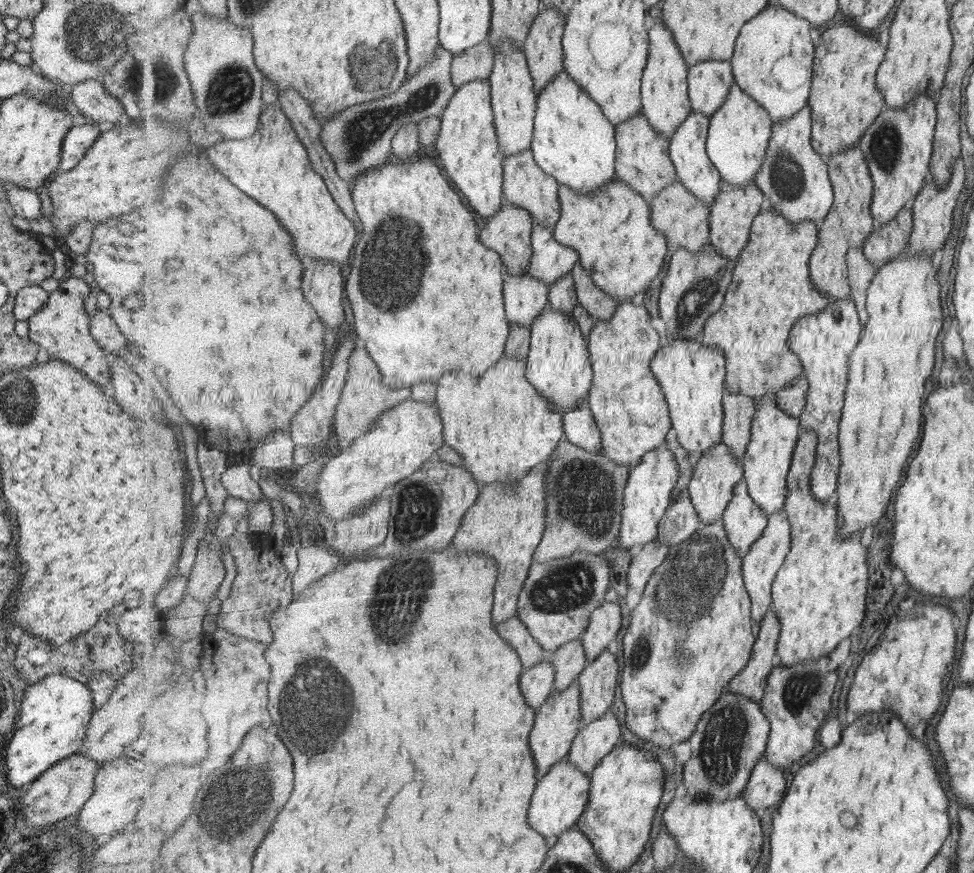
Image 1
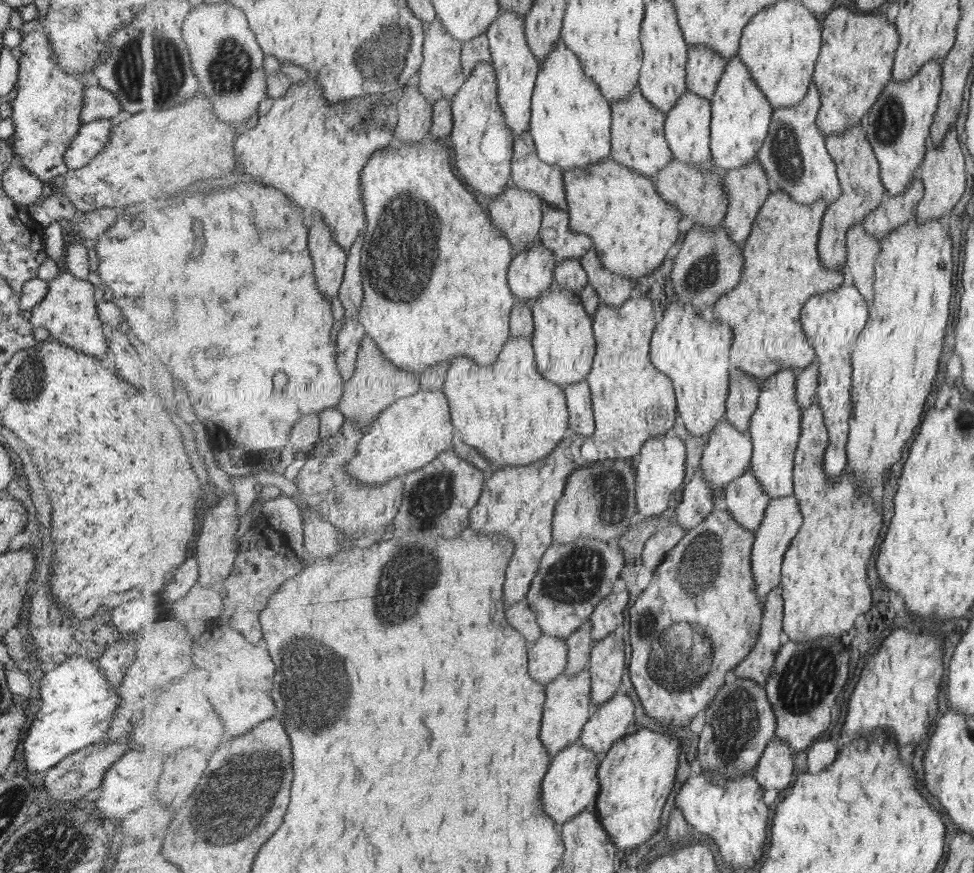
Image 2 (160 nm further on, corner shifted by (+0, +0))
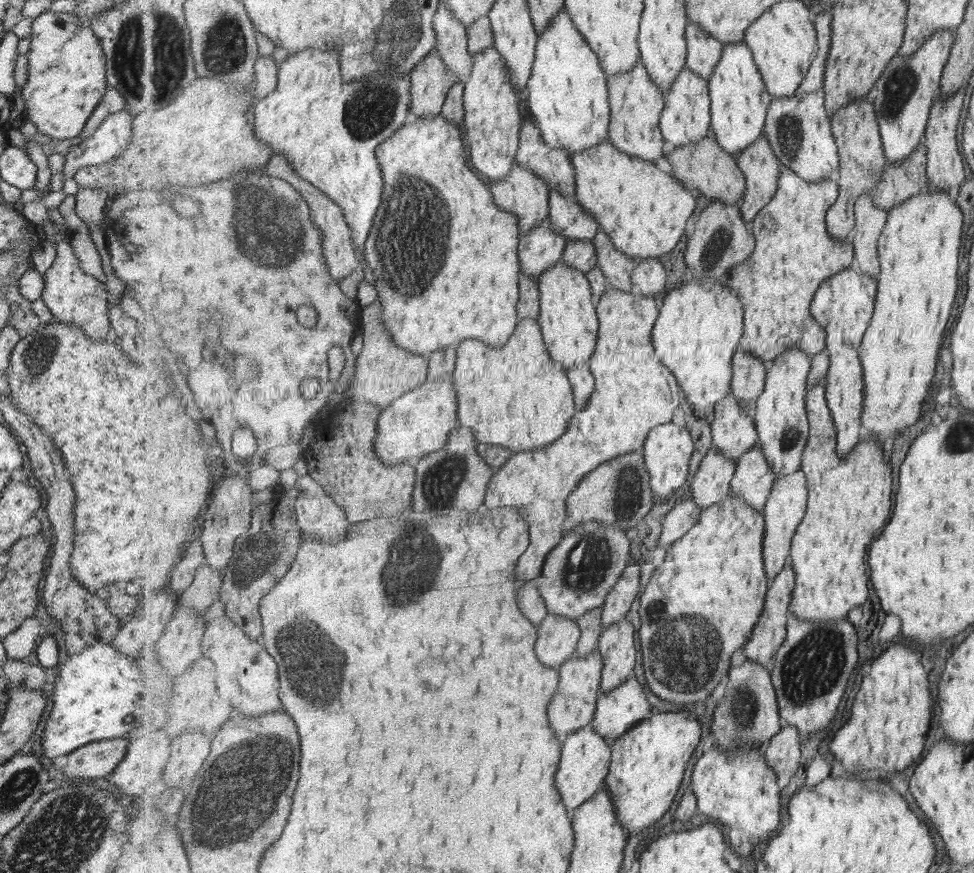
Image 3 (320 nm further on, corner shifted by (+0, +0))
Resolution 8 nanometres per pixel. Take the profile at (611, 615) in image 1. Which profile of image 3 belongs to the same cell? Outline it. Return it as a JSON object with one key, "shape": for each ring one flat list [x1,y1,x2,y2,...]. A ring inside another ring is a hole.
{"shape":[[630,557,630,562,622,574,622,578,615,584,604,604,602,624,605,629,628,618,633,602,641,592,642,568,636,558]]}

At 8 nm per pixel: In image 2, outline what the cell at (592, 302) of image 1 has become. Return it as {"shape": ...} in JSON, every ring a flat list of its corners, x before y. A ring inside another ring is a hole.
{"shape":[[591,247,582,263,588,272,590,282,601,297,601,304,605,303,612,307,620,307,625,304,633,292,634,281,627,275,616,273,604,267,597,247]]}

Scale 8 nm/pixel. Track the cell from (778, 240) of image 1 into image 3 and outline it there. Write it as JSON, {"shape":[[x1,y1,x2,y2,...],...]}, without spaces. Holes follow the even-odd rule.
{"shape":[[781,167,778,193,751,222,757,241,755,250,745,263,732,270,727,285,739,295,745,309,744,333,738,349,757,356,768,365,783,355,783,352,787,352,787,349,801,348,811,358,826,350,828,334,825,327,814,318,812,302,819,287,827,279,837,274,846,274,849,268,855,265,855,247,851,236,842,241,837,240,827,226,827,213,837,202,839,195,840,188,836,176,827,177,818,183,810,183,792,168]]}

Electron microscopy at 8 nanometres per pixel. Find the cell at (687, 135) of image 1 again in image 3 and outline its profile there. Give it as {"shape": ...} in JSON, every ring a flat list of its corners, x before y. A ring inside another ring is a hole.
{"shape":[[685,67,675,79,674,86,665,92,666,107,663,109,660,127,669,148,699,143,712,132,712,98,708,80,694,70]]}

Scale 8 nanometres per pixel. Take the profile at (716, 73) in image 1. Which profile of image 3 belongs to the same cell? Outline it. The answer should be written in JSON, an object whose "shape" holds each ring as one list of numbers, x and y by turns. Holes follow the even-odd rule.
{"shape":[[689,23,686,28,686,39,688,42,688,61,686,66,694,70,699,76,704,76,708,82,715,67,718,66,725,52,725,44,705,32,697,23]]}

